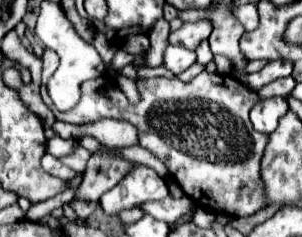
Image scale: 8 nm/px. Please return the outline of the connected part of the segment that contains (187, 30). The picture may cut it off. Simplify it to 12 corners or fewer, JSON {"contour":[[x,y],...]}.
{"contour":[[207,20],[183,24],[169,44],[195,50],[211,34]]}

